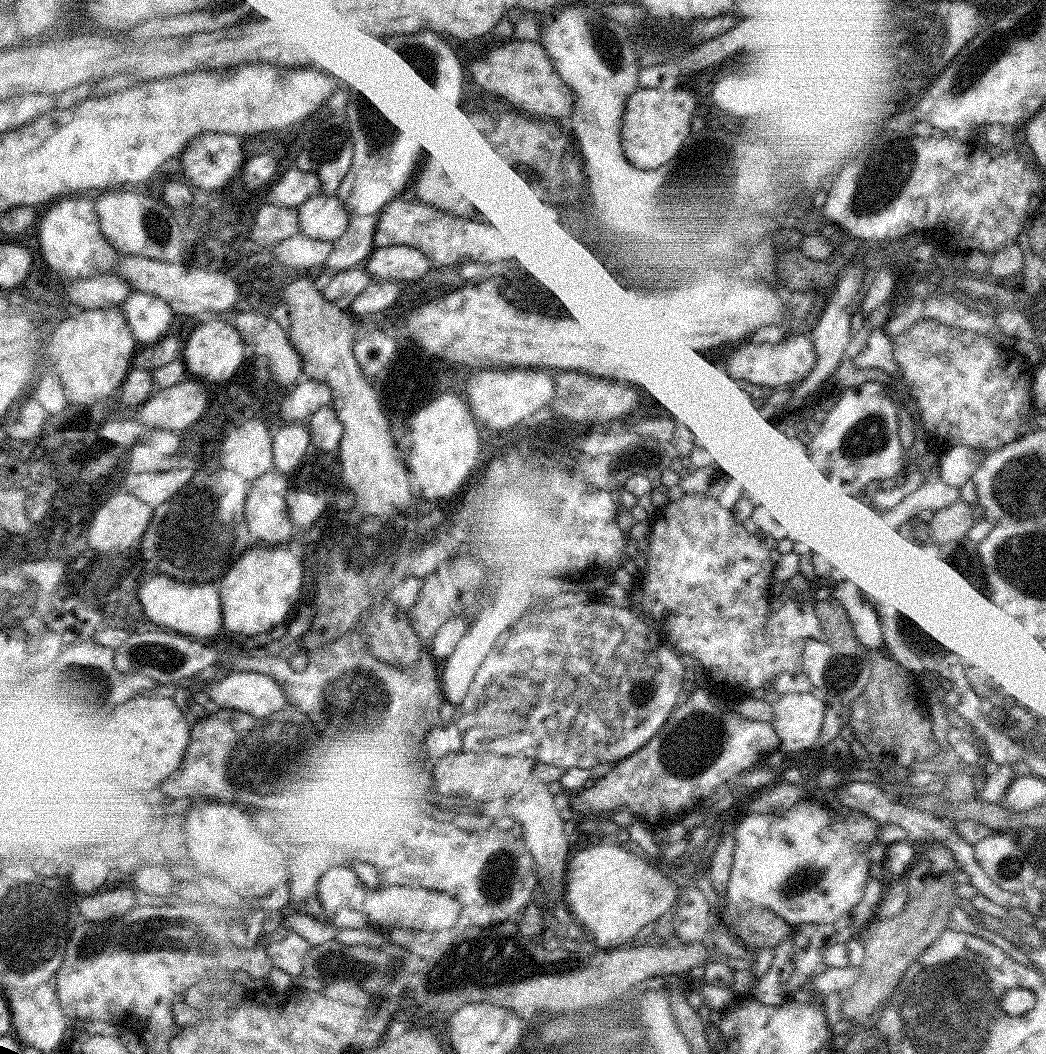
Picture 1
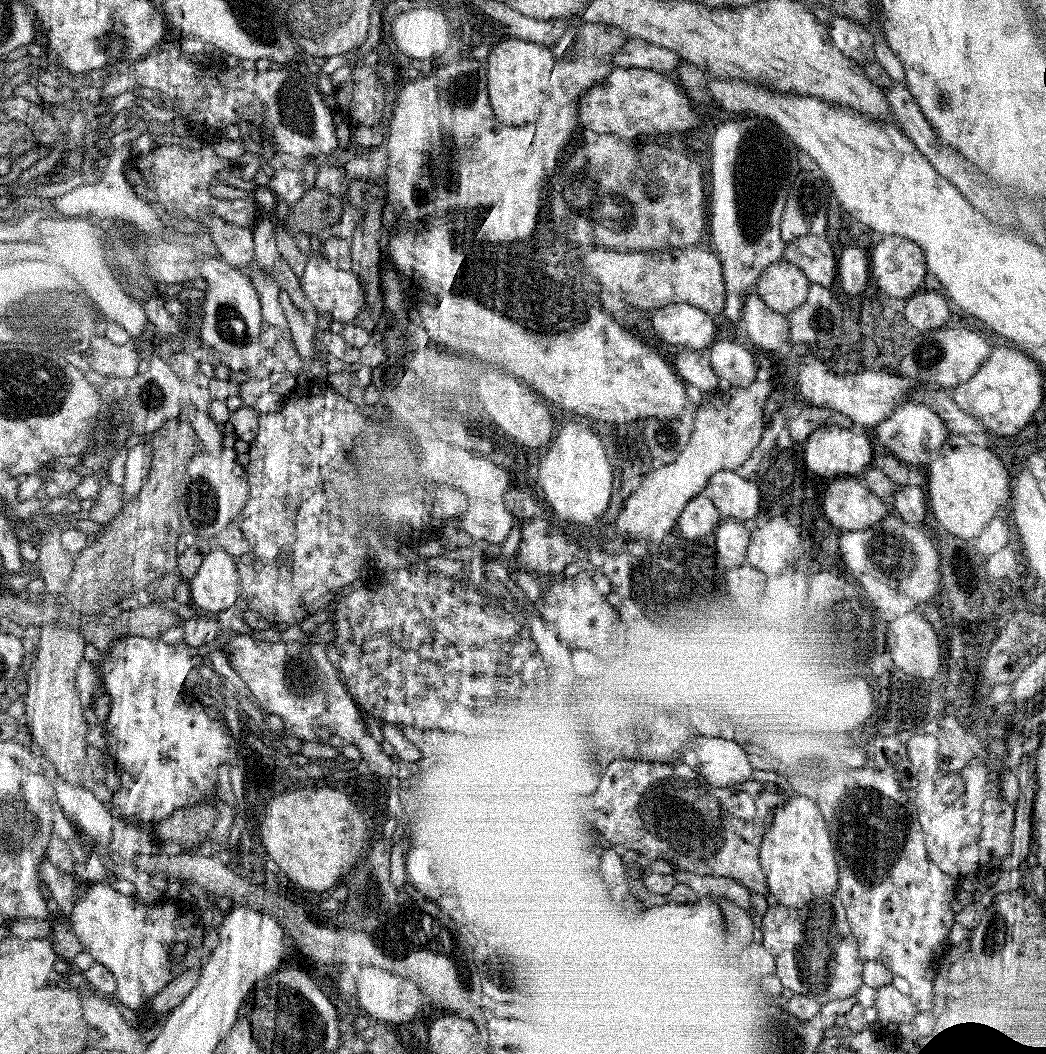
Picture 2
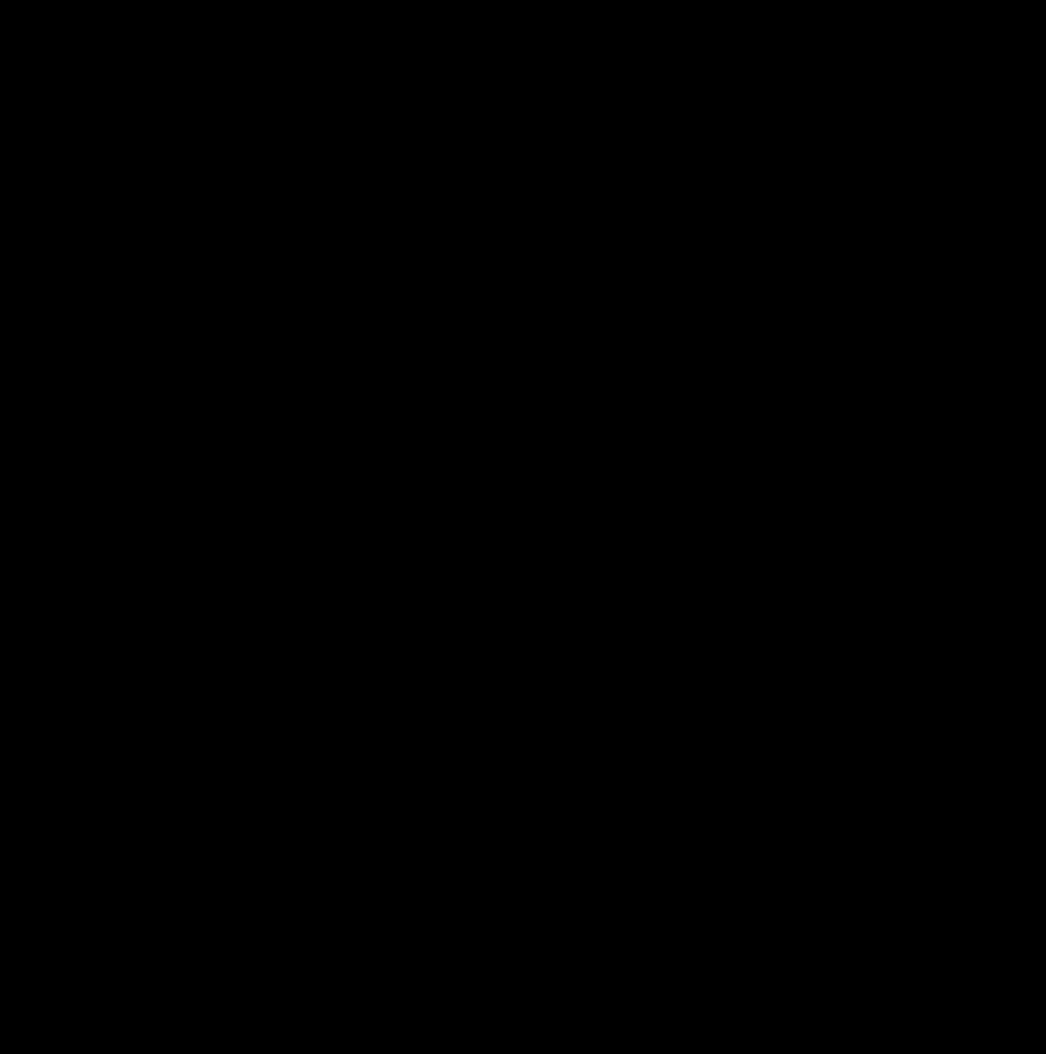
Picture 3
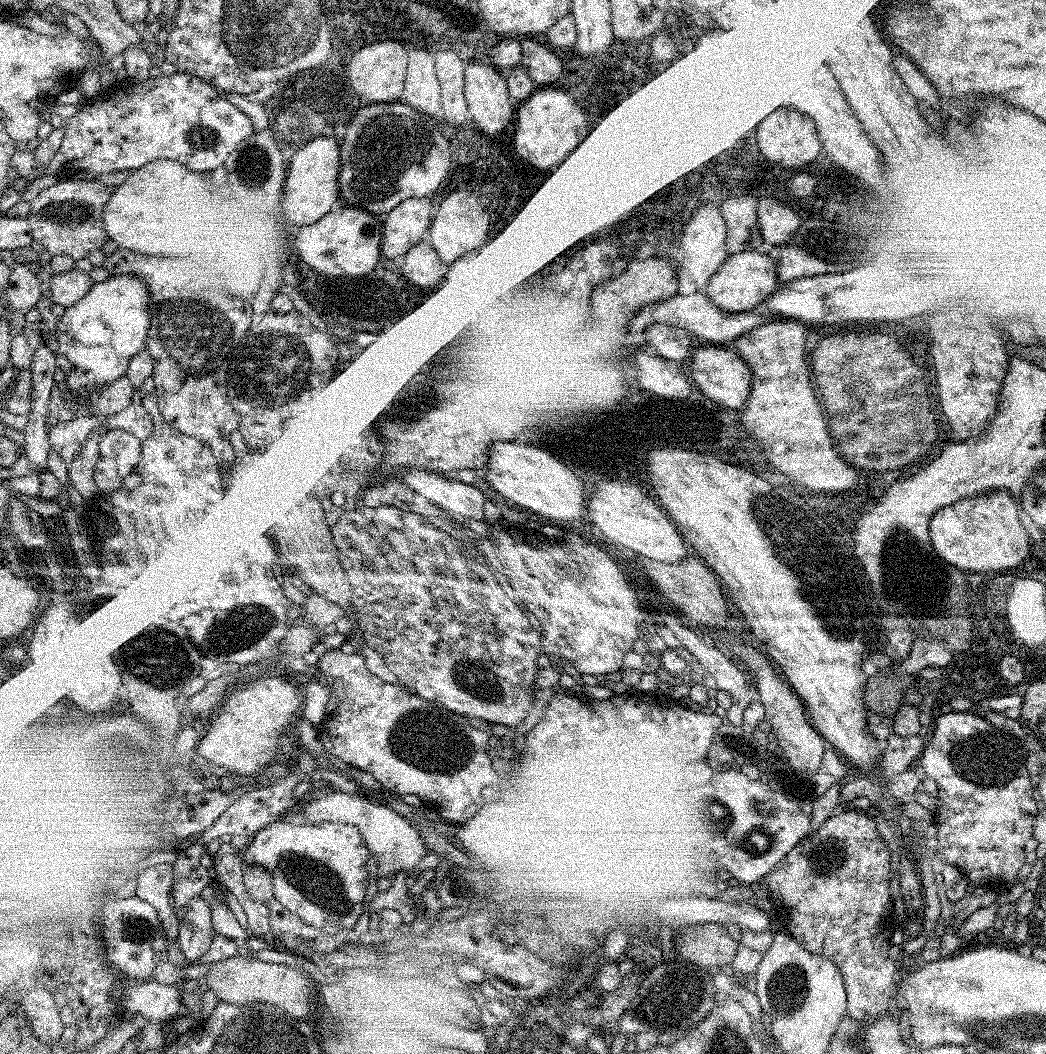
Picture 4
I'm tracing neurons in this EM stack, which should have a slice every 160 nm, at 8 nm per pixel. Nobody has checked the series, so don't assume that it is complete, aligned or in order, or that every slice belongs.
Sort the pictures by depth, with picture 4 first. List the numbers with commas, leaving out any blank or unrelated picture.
4, 1, 2

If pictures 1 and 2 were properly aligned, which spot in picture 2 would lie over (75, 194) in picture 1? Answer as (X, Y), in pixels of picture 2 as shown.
(1024, 343)

